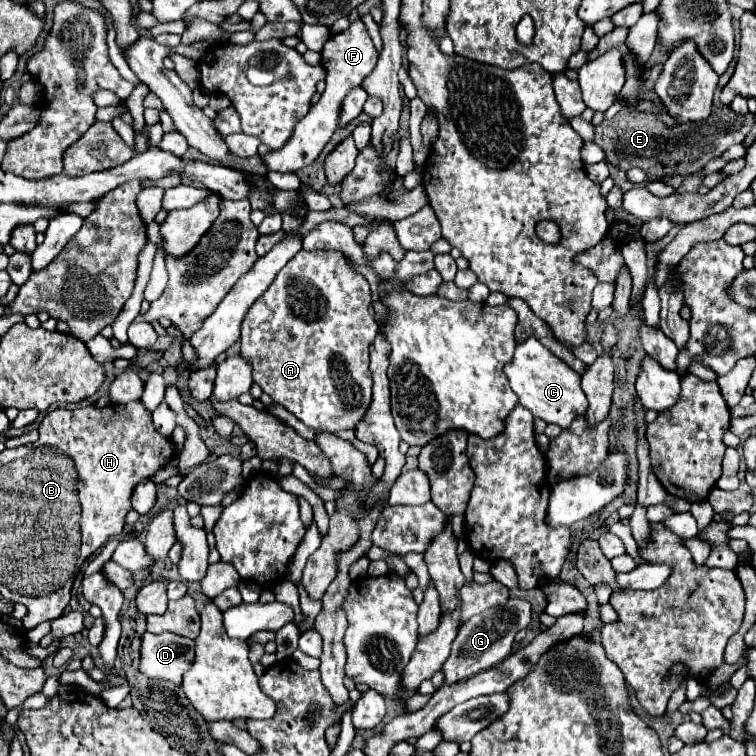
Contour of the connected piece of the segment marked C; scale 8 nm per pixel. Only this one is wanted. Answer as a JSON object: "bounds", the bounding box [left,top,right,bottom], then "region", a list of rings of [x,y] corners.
{"bounds":[503,338,587,428],"region":[[[527,338],[525,342],[519,342],[513,360],[505,366],[503,372],[509,378],[509,384],[519,398],[519,404],[547,424],[569,428],[573,418],[587,410],[587,396],[581,390],[581,374],[567,366],[551,350],[547,350],[537,338]]]}

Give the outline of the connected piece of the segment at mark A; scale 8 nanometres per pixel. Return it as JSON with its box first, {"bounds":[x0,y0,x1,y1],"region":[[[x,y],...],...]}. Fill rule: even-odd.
{"bounds":[241,250,377,432],"region":[[[301,250],[301,254],[295,254],[295,258],[291,258],[291,262],[287,262],[287,266],[275,276],[269,290],[263,292],[261,298],[257,298],[257,302],[251,306],[251,310],[243,318],[241,356],[243,356],[243,360],[247,360],[251,364],[253,380],[261,386],[261,390],[265,394],[269,394],[273,398],[273,402],[285,406],[289,412],[293,412],[309,428],[327,430],[327,432],[353,430],[365,418],[365,414],[371,406],[371,396],[373,396],[373,392],[371,392],[373,378],[371,378],[371,370],[369,370],[369,346],[373,344],[373,340],[377,336],[377,322],[369,314],[369,304],[371,304],[371,286],[369,286],[367,278],[363,274],[355,272],[349,266],[349,262],[343,254],[339,254],[335,250],[323,250],[323,252],[305,252],[305,250]]]}

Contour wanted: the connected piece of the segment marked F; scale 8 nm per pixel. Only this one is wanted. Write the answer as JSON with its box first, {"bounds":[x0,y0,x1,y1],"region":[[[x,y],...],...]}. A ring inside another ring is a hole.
{"bounds":[263,20,379,172],"region":[[[361,20],[351,22],[351,26],[345,32],[339,32],[337,36],[333,34],[323,50],[321,50],[321,66],[327,72],[327,88],[321,94],[319,102],[311,106],[309,114],[299,122],[299,126],[295,126],[295,134],[291,136],[291,142],[287,142],[287,146],[283,146],[283,150],[271,150],[263,156],[263,162],[267,164],[269,170],[277,170],[277,172],[297,172],[303,166],[309,166],[319,152],[323,150],[323,146],[329,142],[331,134],[335,132],[335,128],[339,126],[339,116],[341,116],[341,104],[345,100],[345,96],[361,86],[363,78],[367,78],[373,70],[375,64],[379,60],[379,54],[367,34],[367,28]]]}

